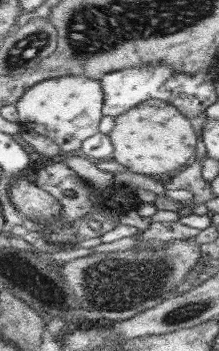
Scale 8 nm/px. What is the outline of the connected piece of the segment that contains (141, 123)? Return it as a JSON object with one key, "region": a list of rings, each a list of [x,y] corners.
{"region":[[[150,99],[140,103],[138,107],[131,108],[123,115],[114,118],[115,125],[109,132],[112,144],[115,145],[115,159],[121,162],[130,171],[138,174],[158,175],[183,170],[194,159],[198,134],[192,126],[190,119],[173,104],[160,99]]]}

